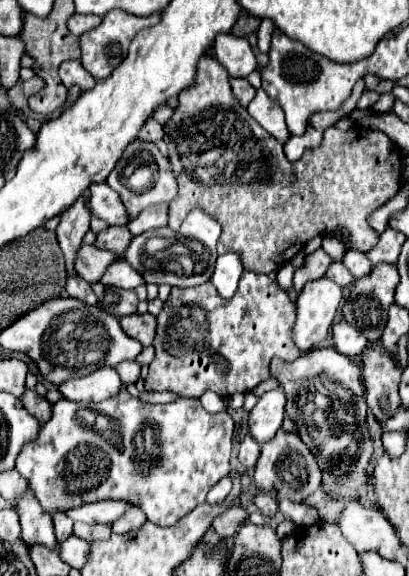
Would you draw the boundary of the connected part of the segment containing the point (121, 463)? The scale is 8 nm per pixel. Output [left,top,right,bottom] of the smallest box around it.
[16,386,234,526]

